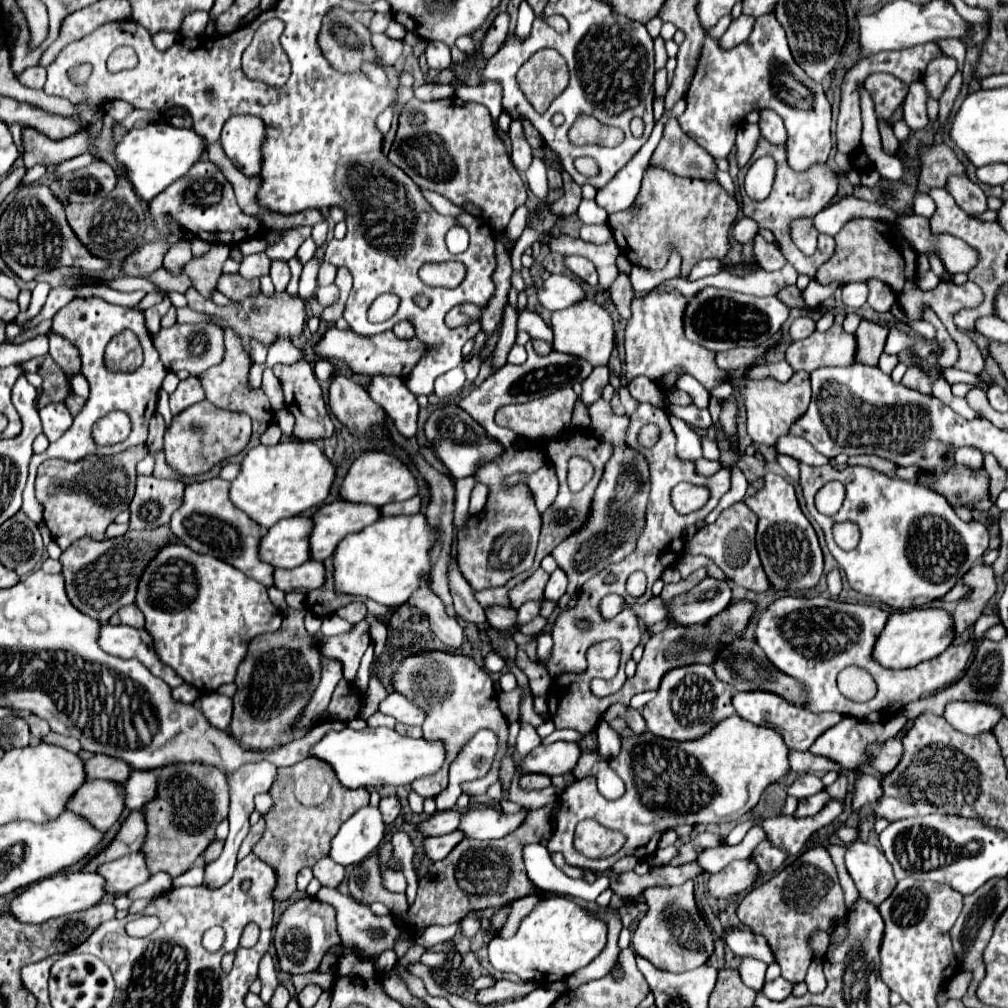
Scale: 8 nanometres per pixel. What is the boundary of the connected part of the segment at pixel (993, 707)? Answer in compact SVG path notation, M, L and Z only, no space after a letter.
M950 702L944 718L960 732L976 736L980 732L990 732L1004 716L998 704L988 702Z

